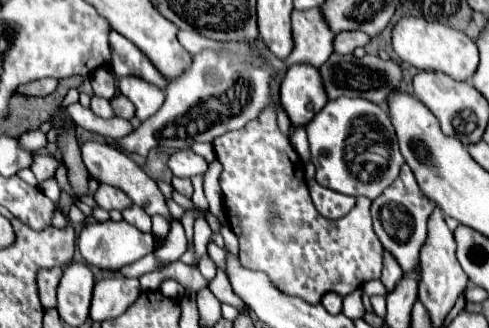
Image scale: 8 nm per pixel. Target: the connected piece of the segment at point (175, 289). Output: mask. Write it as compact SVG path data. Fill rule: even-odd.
M168 279L160 286L161 293L170 298L182 299L185 293L184 287L173 279Z

